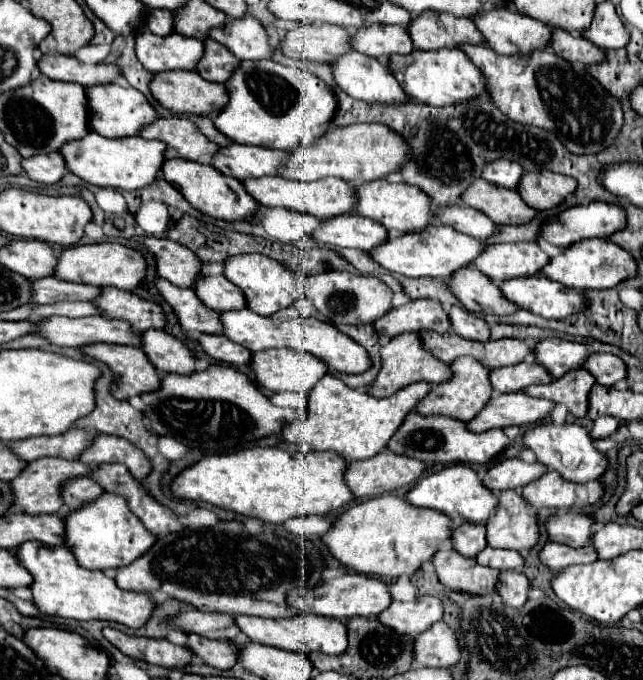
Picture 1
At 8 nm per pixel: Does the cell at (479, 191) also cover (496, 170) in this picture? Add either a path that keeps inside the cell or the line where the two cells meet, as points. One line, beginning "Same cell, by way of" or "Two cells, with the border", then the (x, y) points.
Two cells, with the border (480, 178), (483, 178), (485, 179), (485, 181), (493, 183), (493, 185), (499, 187), (506, 187), (507, 189), (517, 190)

